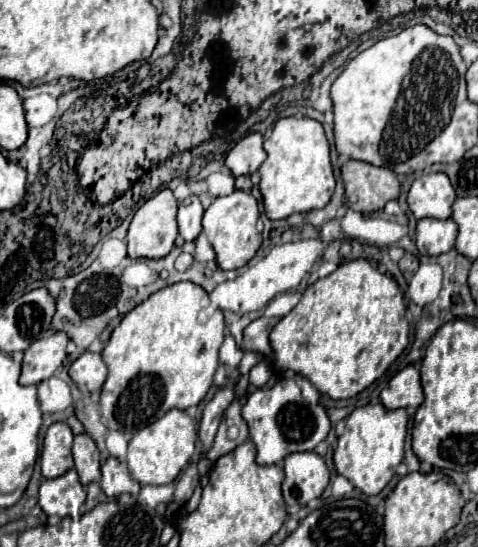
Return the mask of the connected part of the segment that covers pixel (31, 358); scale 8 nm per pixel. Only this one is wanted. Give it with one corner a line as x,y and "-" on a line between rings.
54,332
48,338
32,342
24,350
20,384
40,384
50,378
66,358
66,344
68,336
64,332

